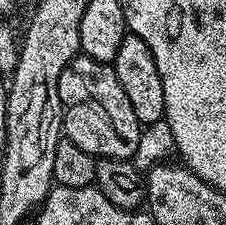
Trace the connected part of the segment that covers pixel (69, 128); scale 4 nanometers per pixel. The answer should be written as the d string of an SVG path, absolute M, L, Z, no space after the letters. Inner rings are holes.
M77 55L62 71L58 95L62 106L63 136L97 159L109 157L127 161L134 157L142 126L111 64Z

